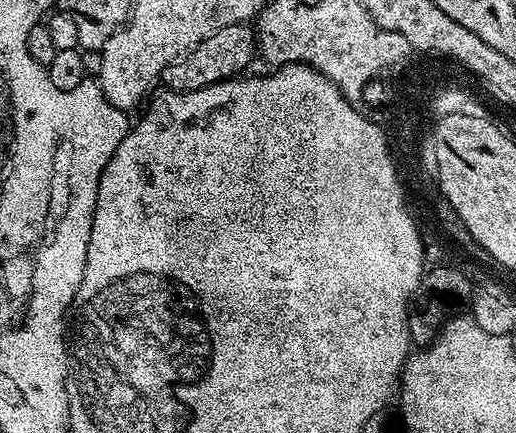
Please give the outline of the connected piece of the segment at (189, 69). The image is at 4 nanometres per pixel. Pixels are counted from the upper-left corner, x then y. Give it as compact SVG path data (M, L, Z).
M249 23L224 26L212 38L204 38L190 52L178 56L162 71L161 83L171 92L191 92L204 86L219 84L221 80L241 77L253 60L256 60L256 32Z

